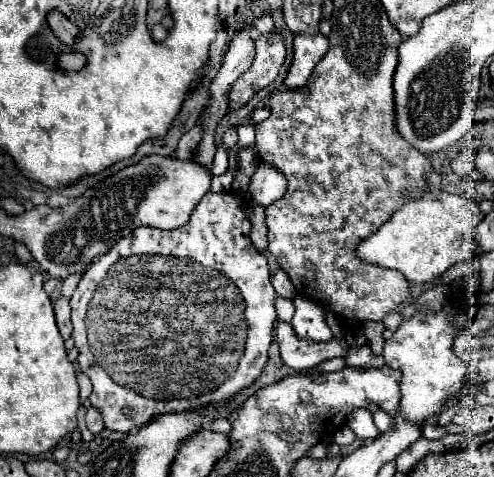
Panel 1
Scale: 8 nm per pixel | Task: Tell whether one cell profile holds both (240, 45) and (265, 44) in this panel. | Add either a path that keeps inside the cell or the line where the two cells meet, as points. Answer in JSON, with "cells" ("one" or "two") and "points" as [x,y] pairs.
{"cells":"two","points":[[230,109],[228,99],[230,87],[242,73],[250,70],[256,52],[256,35]]}

